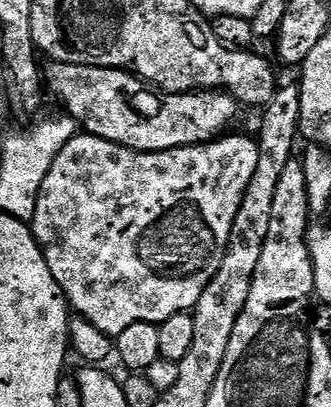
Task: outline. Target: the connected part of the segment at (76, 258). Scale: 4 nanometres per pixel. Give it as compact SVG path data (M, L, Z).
M82 131L62 148L60 155L56 155L56 159L52 163L48 175L44 175L44 183L40 187L32 228L34 238L38 240L38 246L41 247L44 259L48 263L48 271L52 271L52 279L56 279L71 310L77 316L92 323L92 327L107 333L111 339L116 339L120 335L120 331L132 327L132 323L137 321L158 325L172 315L193 310L200 295L204 295L204 287L208 287L208 283L212 283L216 271L220 271L220 263L224 263L224 255L232 235L232 223L236 219L236 211L240 211L240 199L244 199L244 191L248 191L252 171L256 171L257 140L250 138L249 141L246 137L230 136L226 135L221 139L208 141L205 145L189 145L183 149L160 151L159 153L141 153Z

